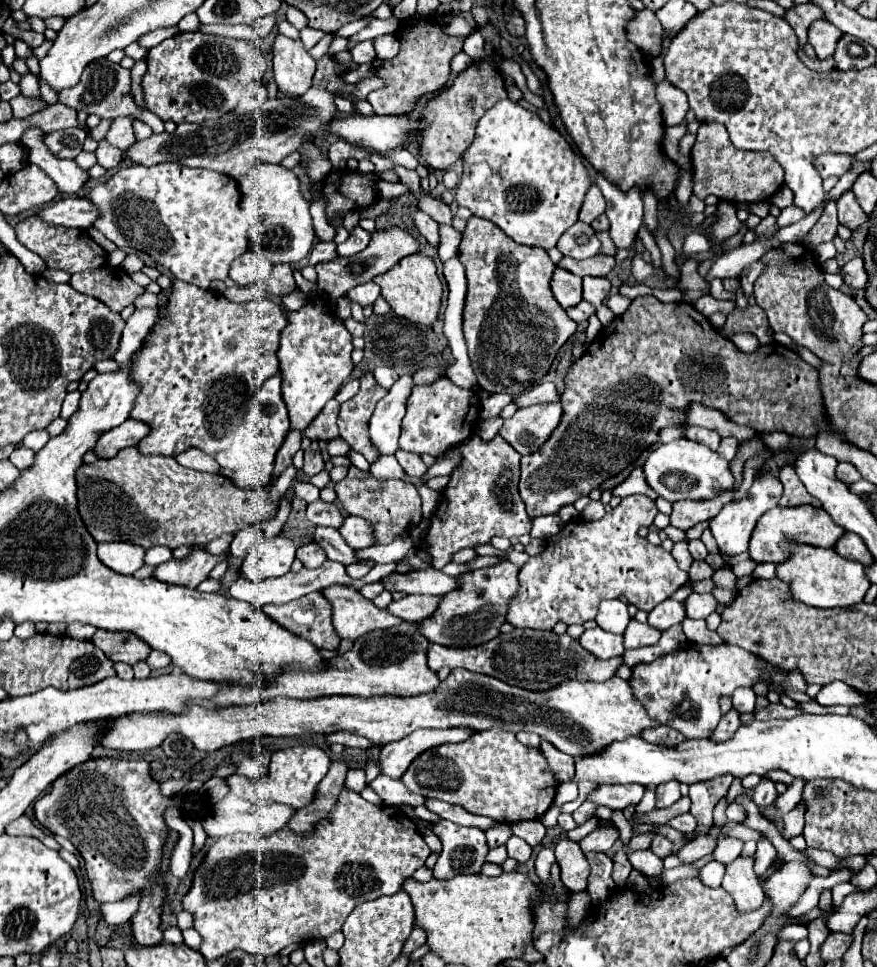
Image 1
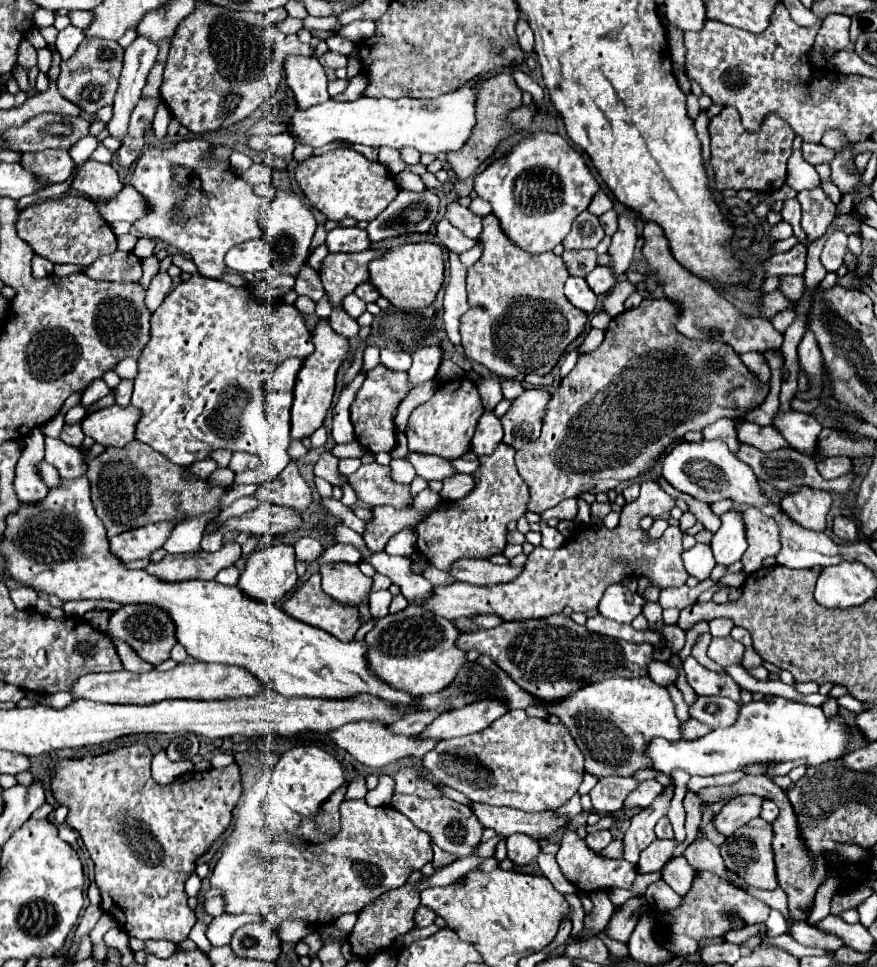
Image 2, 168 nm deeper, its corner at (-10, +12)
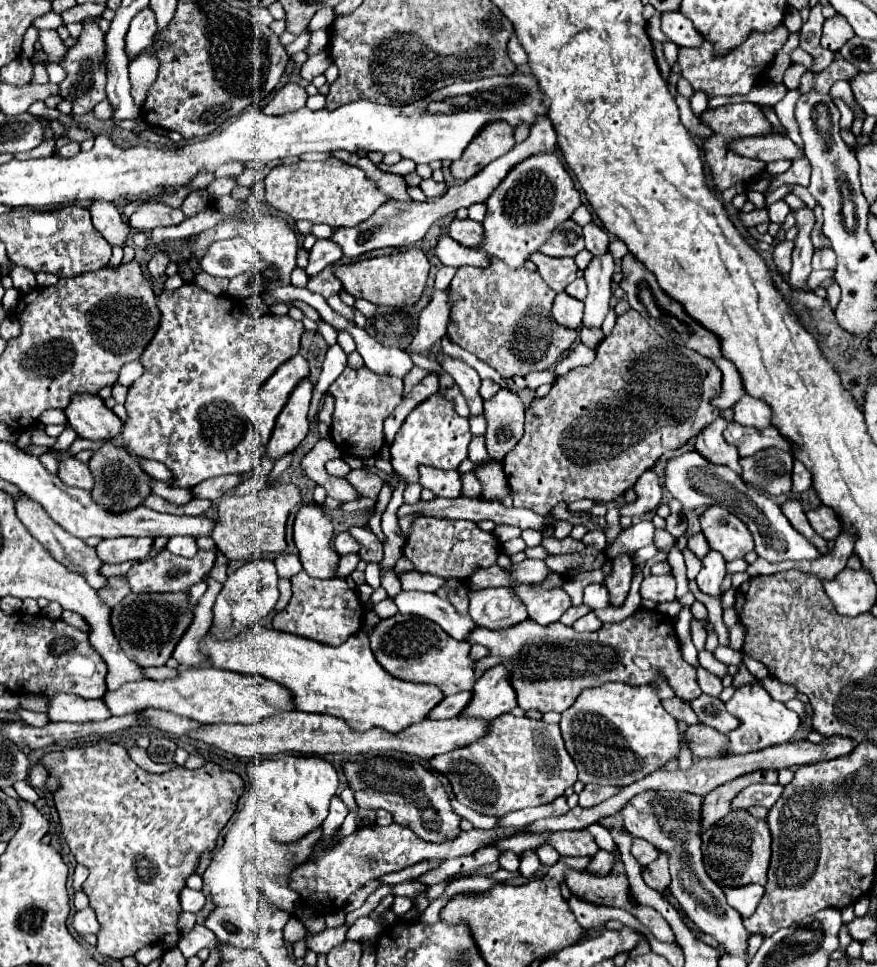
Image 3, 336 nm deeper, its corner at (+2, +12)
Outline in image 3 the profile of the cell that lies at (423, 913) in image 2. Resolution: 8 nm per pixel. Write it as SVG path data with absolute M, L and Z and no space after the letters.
M395 897L391 909L393 909L393 913L395 913L397 917L403 917L411 907L413 907L413 901L411 901L409 897Z

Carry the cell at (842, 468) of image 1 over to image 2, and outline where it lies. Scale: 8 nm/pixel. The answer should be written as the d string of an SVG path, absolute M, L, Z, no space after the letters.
M829 457L823 465L817 465L817 469L825 479L835 479L853 471L853 463L849 457Z

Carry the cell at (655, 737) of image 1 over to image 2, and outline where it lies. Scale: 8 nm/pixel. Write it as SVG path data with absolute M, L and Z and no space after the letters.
M687 719L685 723L681 723L681 737L683 739L699 739L703 735L707 735L711 731L711 727L703 725L697 719Z

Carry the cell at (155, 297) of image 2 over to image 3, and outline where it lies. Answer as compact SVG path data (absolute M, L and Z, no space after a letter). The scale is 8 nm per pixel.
M157 249L155 255L151 257L149 265L147 265L147 271L151 277L163 277L167 265L169 265L169 253L163 249Z

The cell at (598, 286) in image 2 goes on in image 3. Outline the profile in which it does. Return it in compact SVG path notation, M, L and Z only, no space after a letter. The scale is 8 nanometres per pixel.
M575 279L571 285L567 285L565 293L581 301L581 299L587 295L587 285L585 285L585 279Z

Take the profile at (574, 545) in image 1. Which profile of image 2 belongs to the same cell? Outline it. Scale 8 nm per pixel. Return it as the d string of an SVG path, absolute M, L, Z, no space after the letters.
M643 481L641 495L623 505L621 519L615 529L607 529L605 525L587 525L579 527L573 537L555 551L547 551L541 545L535 547L527 555L521 575L511 583L501 583L495 587L477 587L469 583L437 585L421 603L421 609L433 611L435 615L451 621L475 613L497 613L505 621L543 619L547 615L561 613L567 605L579 613L595 609L605 589L613 583L621 583L625 577L647 577L649 585L659 589L681 587L691 575L681 559L683 533L680 528L669 526L659 539L651 539L647 531L639 527L641 517L659 517L669 513L673 507L675 501L655 481Z

